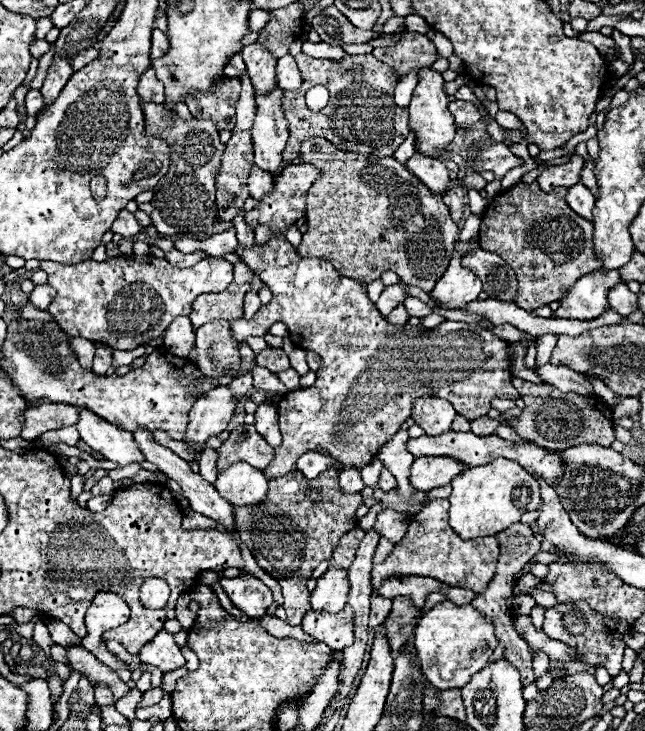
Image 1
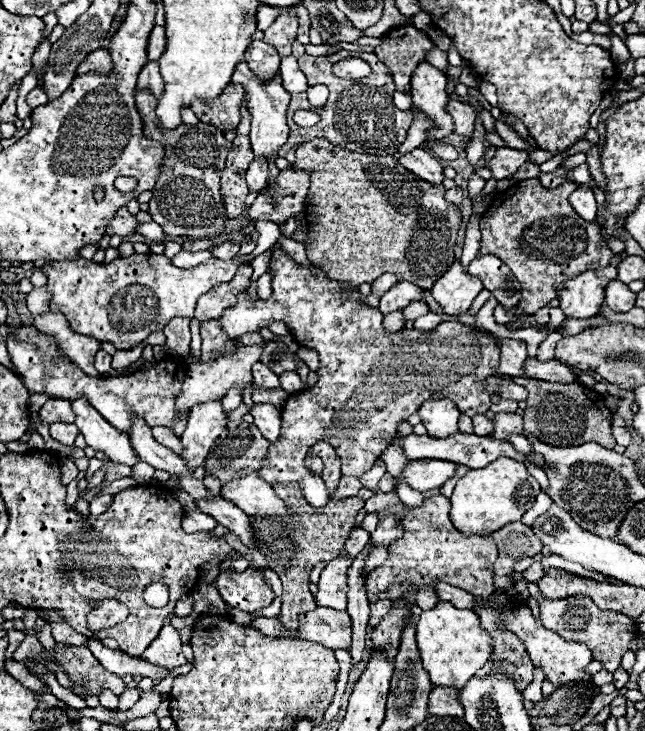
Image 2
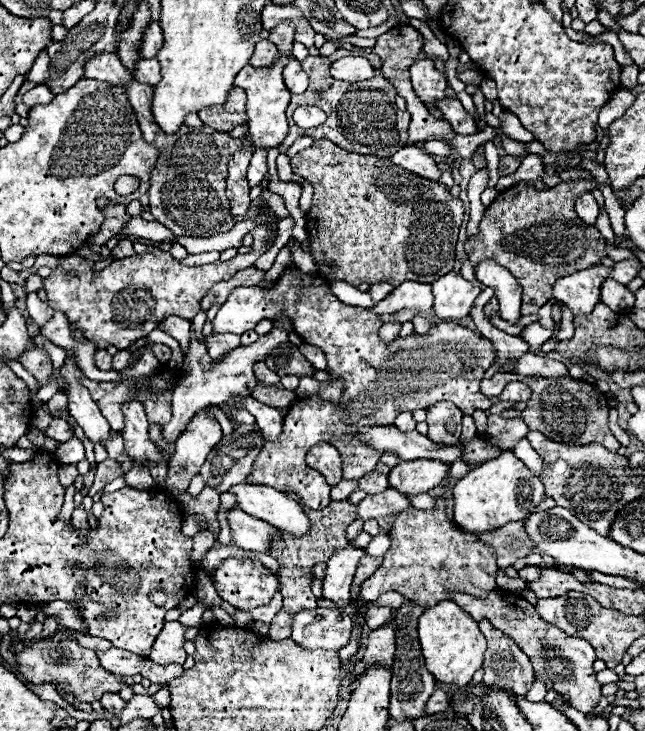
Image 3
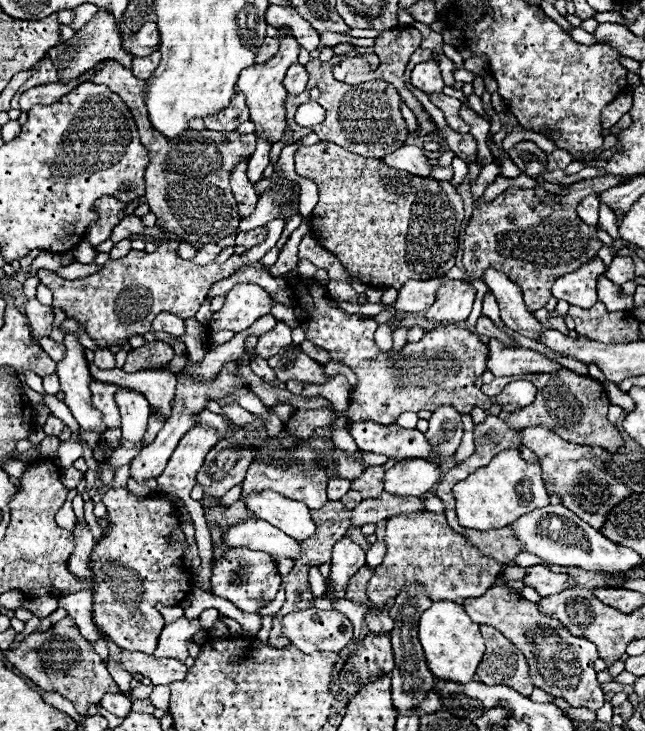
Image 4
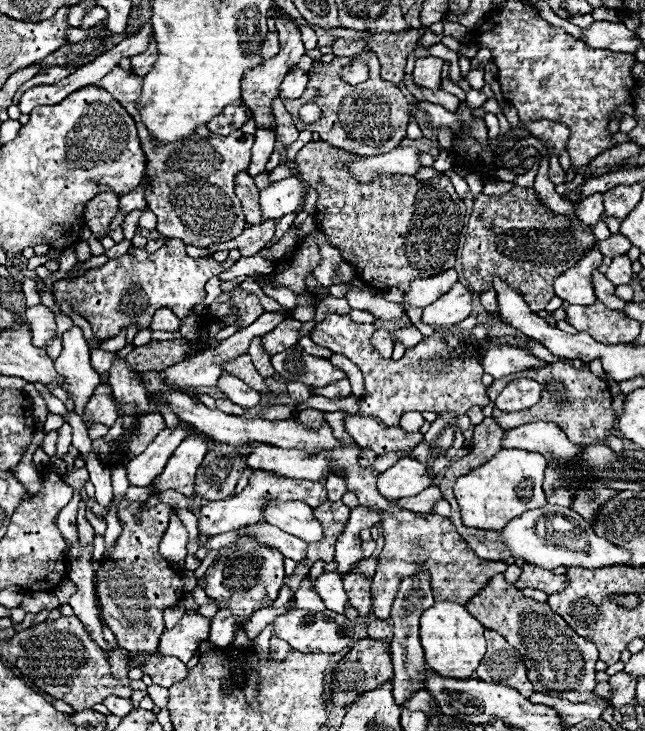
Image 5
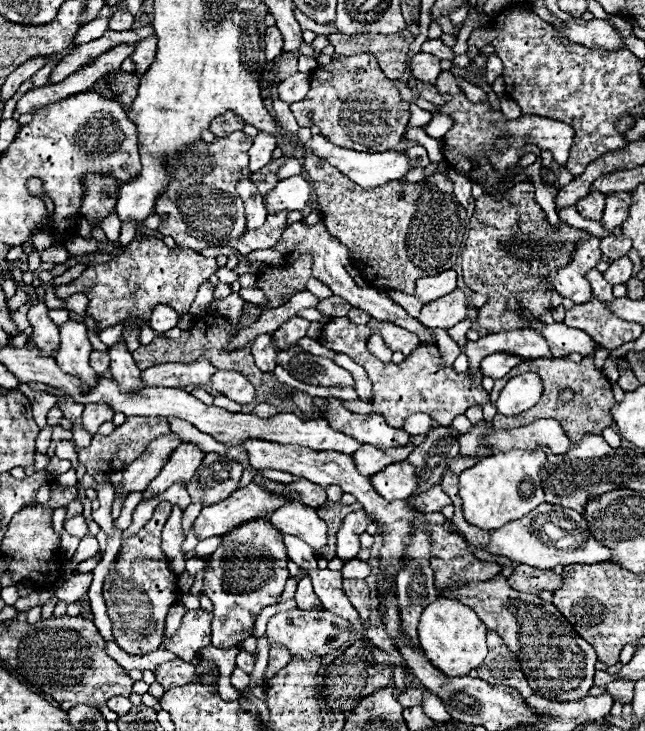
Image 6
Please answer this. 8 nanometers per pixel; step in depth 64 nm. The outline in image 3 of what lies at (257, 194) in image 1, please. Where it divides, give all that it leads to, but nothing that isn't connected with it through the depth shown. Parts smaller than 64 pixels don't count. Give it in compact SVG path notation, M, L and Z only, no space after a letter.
M266 150L254 152L250 166L248 166L248 172L246 172L246 178L248 178L248 184L252 188L264 182L264 178L266 178Z

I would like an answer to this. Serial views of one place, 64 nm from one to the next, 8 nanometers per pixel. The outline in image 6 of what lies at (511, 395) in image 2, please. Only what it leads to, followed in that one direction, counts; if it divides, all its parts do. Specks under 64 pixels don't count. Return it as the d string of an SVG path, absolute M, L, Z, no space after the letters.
M526 372L524 376L516 376L508 380L500 398L498 398L498 412L504 416L514 416L524 410L530 410L542 396L542 380Z

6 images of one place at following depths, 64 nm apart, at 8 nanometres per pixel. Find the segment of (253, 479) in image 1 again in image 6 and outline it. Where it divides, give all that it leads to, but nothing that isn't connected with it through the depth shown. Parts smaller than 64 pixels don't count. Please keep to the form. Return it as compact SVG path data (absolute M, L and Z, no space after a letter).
M290 502L266 516L280 532L298 536L304 542L308 542L312 548L322 548L326 544L326 524L316 516L316 510L302 504L302 502Z

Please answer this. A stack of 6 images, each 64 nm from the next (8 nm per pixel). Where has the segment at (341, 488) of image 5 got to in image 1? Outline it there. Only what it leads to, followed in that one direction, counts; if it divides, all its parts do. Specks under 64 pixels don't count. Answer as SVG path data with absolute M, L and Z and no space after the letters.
M356 468L340 470L340 488L342 488L342 492L354 494L354 492L360 492L364 486L366 484L360 478L360 470L356 470Z

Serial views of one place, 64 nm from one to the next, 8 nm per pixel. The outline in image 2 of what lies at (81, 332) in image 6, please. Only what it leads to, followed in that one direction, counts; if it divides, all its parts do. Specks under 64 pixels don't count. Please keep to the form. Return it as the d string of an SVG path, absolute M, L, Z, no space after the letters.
M78 398L72 402L72 410L76 412L74 424L80 428L82 436L86 438L86 444L94 450L102 450L108 460L134 466L140 462L138 454L134 452L130 444L128 432L116 430L112 424L108 424L90 404L86 398Z

